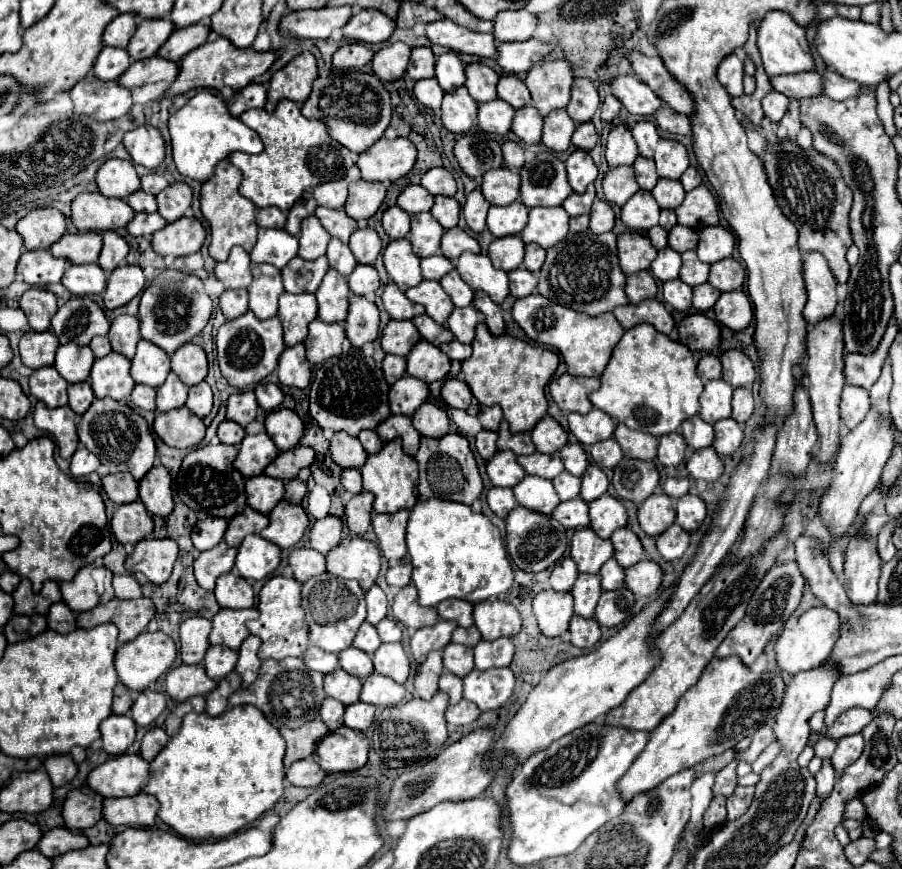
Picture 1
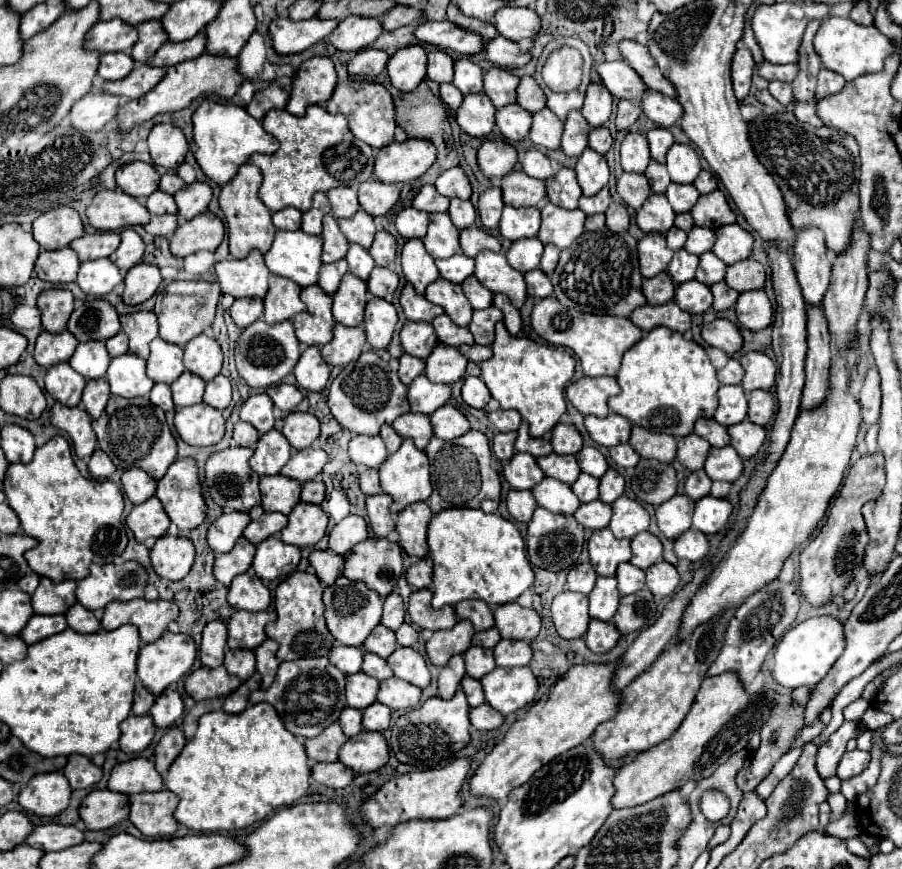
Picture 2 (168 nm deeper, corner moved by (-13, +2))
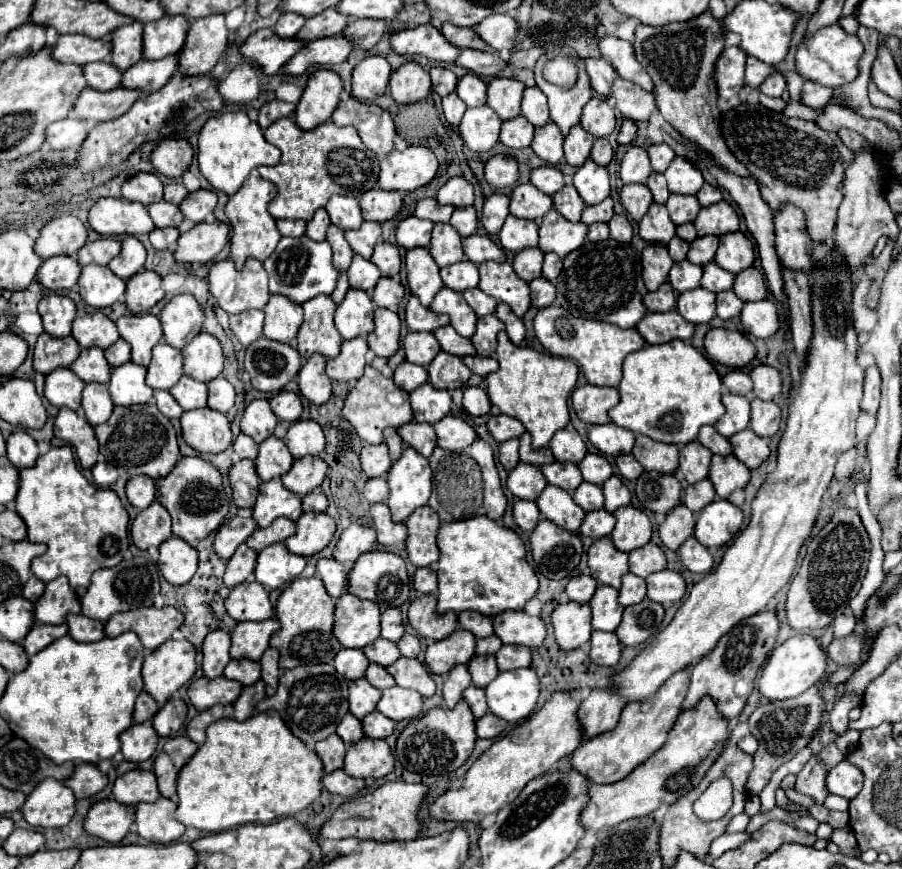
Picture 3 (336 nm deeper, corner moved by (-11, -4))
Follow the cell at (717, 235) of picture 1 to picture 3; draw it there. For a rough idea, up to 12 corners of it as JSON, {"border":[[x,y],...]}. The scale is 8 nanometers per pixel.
{"border":[[726,233],[714,259],[740,273],[754,261],[754,245],[742,233]]}

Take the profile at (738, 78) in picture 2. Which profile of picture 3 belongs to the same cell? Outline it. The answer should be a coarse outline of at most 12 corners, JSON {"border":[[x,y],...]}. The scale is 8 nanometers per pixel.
{"border":[[726,47],[716,61],[720,99],[744,87],[748,55]]}

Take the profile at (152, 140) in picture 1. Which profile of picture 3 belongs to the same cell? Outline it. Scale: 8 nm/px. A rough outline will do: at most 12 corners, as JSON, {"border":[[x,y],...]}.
{"border":[[164,139],[152,149],[158,173],[176,179],[194,151],[186,139]]}

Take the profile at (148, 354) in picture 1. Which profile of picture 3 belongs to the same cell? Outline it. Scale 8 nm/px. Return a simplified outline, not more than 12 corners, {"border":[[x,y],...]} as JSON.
{"border":[[168,343],[152,349],[146,383],[170,389],[182,377],[182,353]]}

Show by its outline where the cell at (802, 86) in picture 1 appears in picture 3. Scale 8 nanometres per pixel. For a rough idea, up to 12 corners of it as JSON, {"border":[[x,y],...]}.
{"border":[[756,57],[746,61],[746,85],[758,89],[776,69]]}

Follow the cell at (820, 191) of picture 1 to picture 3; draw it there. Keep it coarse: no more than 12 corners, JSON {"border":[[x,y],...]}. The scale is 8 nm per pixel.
{"border":[[762,105],[726,111],[730,151],[770,209],[826,241],[854,153]]}

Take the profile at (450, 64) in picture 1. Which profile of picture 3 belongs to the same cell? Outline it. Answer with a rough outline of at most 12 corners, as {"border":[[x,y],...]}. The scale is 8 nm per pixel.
{"border":[[474,73],[458,81],[456,93],[468,107],[486,103],[486,83]]}

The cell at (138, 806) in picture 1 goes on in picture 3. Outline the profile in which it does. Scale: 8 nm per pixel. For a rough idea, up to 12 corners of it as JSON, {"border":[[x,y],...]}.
{"border":[[166,797],[136,805],[138,835],[176,841],[186,827]]}

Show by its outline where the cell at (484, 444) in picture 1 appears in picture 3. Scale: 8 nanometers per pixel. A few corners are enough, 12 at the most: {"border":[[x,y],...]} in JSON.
{"border":[[518,439],[500,445],[498,459],[506,471],[518,465]]}

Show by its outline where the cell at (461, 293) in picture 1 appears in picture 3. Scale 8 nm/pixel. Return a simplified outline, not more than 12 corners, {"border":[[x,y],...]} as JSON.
{"border":[[480,289],[464,291],[478,317],[494,313],[496,301]]}

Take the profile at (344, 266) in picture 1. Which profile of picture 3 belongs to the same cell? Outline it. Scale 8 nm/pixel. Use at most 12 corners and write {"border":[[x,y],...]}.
{"border":[[354,255],[348,267],[352,289],[372,293],[382,277],[372,261]]}

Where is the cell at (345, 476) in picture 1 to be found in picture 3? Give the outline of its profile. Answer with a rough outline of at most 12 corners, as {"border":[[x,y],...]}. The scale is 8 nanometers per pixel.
{"border":[[368,479],[364,497],[370,503],[388,499],[388,485],[380,479]]}

